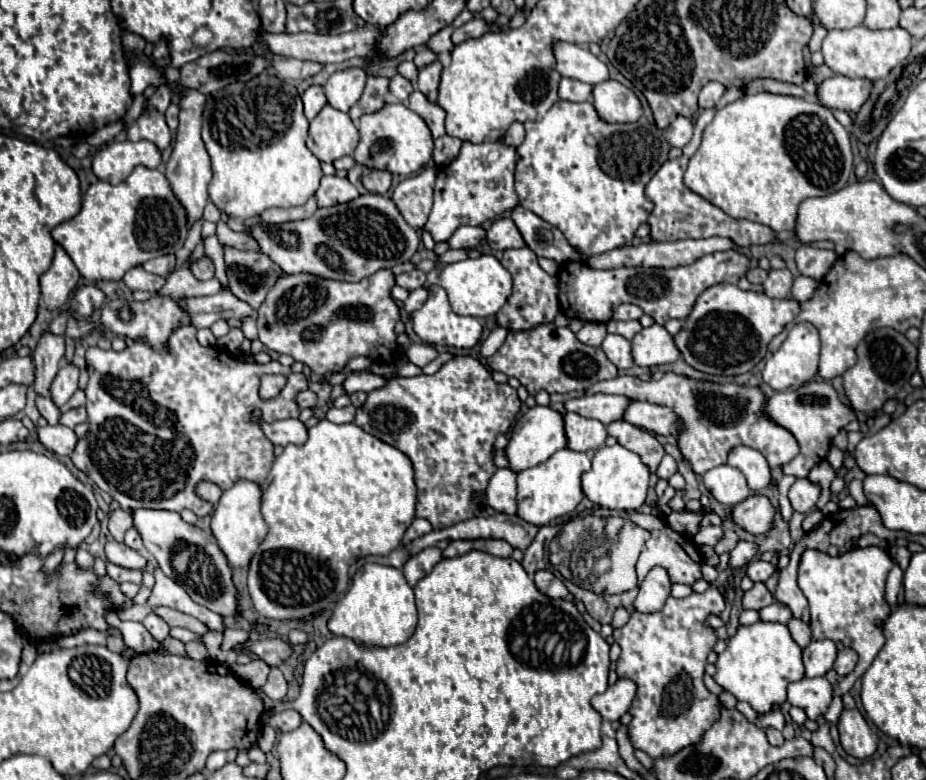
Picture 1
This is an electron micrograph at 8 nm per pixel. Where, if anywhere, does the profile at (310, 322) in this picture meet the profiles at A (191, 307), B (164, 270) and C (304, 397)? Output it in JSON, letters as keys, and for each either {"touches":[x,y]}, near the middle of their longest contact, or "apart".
{"A":{"touches":[256,326]},"B":"apart","C":"apart"}

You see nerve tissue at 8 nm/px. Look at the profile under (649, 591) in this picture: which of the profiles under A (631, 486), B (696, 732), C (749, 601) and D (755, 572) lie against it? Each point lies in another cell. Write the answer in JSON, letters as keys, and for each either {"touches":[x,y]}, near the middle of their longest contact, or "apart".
{"A":"apart","B":{"touches":[655,611]},"C":"apart","D":"apart"}

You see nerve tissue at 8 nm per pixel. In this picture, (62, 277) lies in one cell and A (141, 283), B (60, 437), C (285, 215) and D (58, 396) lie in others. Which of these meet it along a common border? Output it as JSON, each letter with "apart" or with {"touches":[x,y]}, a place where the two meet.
{"A":"apart","B":"apart","C":"apart","D":"apart"}

